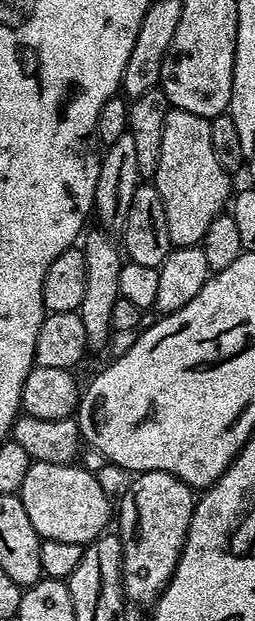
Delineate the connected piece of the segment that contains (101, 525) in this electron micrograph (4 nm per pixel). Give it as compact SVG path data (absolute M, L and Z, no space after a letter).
M30 463L19 495L23 510L27 510L27 518L31 518L31 526L35 526L42 540L75 542L86 546L110 527L109 496L97 480L100 479L94 473L76 463Z

